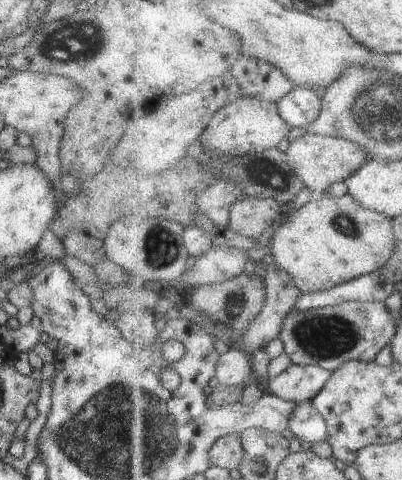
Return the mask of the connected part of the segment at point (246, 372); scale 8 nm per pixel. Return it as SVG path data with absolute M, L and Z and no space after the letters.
M234 347L220 354L216 367L219 383L226 386L245 386L255 379L252 360L247 359L243 350Z

